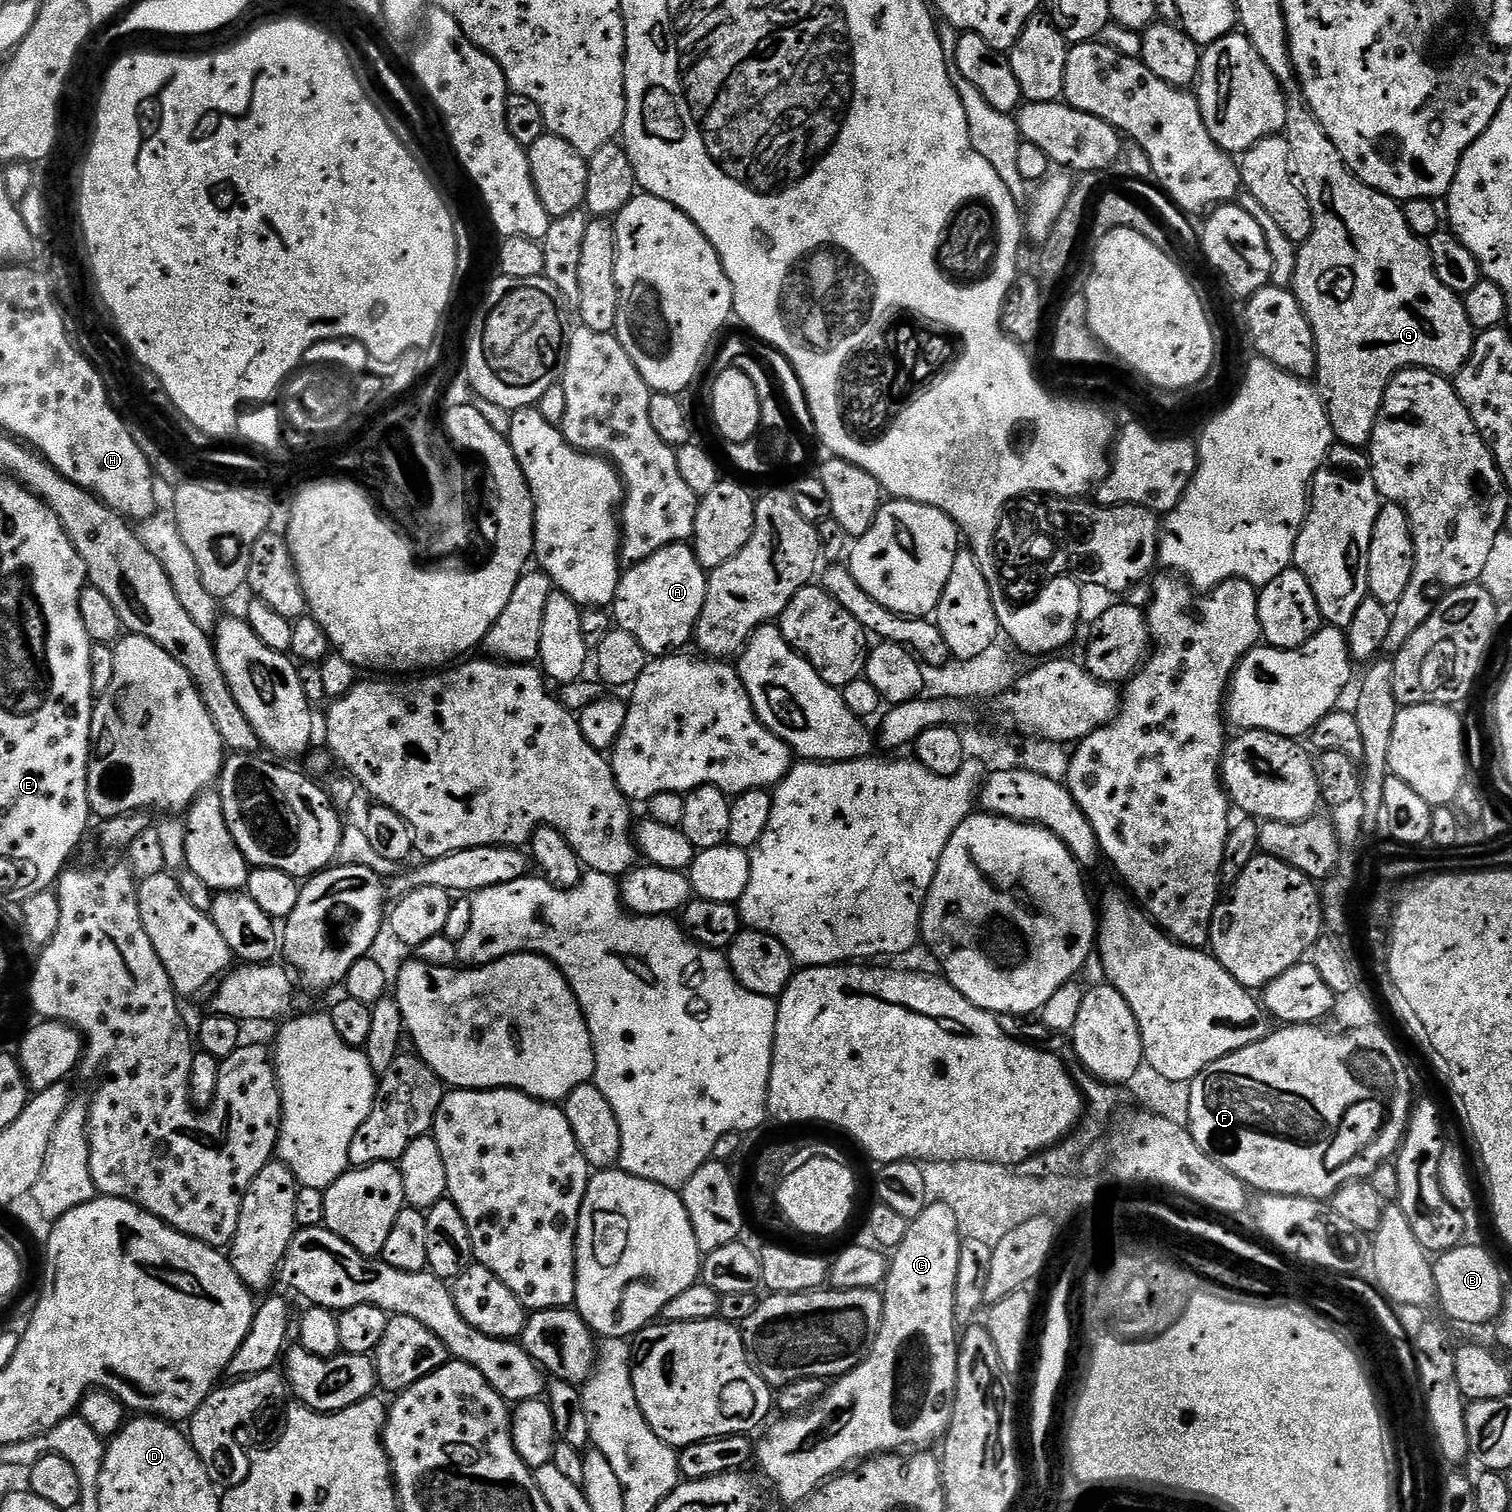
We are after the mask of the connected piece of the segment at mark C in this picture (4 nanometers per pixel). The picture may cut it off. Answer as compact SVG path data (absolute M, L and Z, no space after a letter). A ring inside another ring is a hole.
M929 1202L922 1210L922 1214L911 1221L906 1230L906 1238L891 1253L888 1266L888 1277L882 1285L884 1298L884 1313L880 1316L880 1329L876 1335L876 1341L857 1368L850 1370L845 1376L833 1379L827 1392L807 1410L797 1415L785 1415L780 1421L761 1438L760 1444L754 1448L754 1464L764 1471L766 1479L772 1483L774 1491L780 1495L780 1500L789 1506L801 1504L808 1497L813 1496L821 1484L827 1484L833 1476L843 1473L849 1466L857 1462L863 1462L873 1456L881 1454L896 1454L900 1448L912 1448L908 1450L924 1450L935 1442L943 1441L952 1417L952 1407L956 1397L956 1354L958 1351L958 1325L956 1323L956 1311L954 1310L954 1282L958 1278L958 1250L960 1249L961 1234L958 1230L958 1218L954 1218L954 1210L945 1204Z

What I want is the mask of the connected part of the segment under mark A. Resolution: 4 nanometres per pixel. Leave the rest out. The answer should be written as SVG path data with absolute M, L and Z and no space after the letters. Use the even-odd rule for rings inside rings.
M687 543L671 544L658 554L650 554L642 562L625 567L623 569L616 596L610 605L611 615L614 617L614 624L619 631L632 635L642 646L642 650L648 652L649 657L659 658L669 654L676 654L681 651L684 643L693 639L696 623L702 614L702 606L706 602L706 590L708 589L708 572L701 566Z

